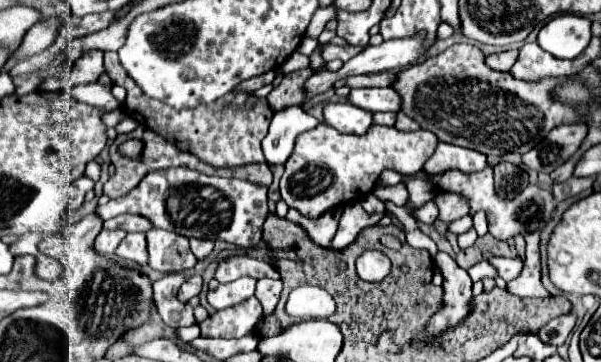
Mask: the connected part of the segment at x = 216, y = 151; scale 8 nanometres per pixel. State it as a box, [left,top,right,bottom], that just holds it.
[105,51,273,167]

